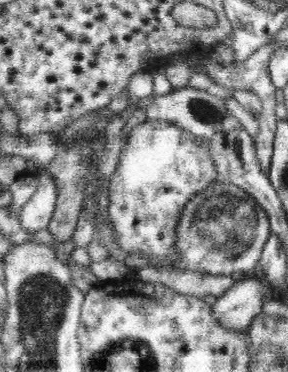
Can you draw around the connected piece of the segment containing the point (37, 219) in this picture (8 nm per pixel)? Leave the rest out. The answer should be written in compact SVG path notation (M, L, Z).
M32 173L39 183L32 198L21 208L19 219L28 233L40 233L50 224L57 201L57 186L52 177L44 173Z

